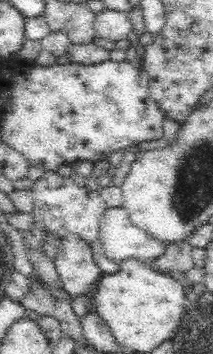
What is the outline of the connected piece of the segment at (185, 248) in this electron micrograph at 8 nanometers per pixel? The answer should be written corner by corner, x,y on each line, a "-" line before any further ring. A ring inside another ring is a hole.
187,240
167,244
166,252
160,258
147,261
147,264
161,273
173,275
184,272
186,274
195,267
192,261
192,248

